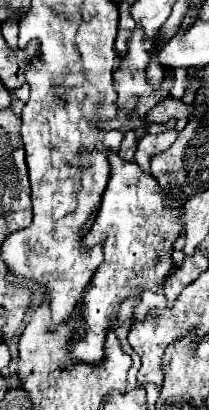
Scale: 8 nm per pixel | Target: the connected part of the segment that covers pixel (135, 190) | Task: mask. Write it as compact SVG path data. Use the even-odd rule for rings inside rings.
M109 153L109 163L111 177L103 193L99 215L91 231L85 235L83 245L83 249L103 245L105 259L99 265L83 297L81 317L85 323L85 331L81 337L69 343L71 359L87 365L97 365L105 359L105 337L107 331L117 325L117 313L121 303L125 299L139 297L143 291L157 293L159 285L171 271L169 257L173 251L173 243L181 231L181 221L177 221L177 203L163 203L167 195L163 189L159 189L155 177L147 175L135 161L127 163L119 159L117 153ZM161 263L169 267L161 267Z

